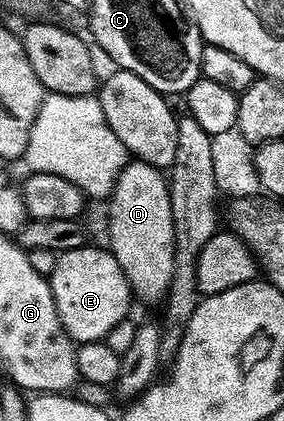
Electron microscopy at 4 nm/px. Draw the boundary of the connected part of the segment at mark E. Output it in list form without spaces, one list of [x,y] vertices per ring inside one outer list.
[[[86,245],[60,252],[48,280],[59,321],[74,344],[102,342],[105,335],[130,314],[129,282],[119,261],[115,261],[112,251],[104,246]]]

